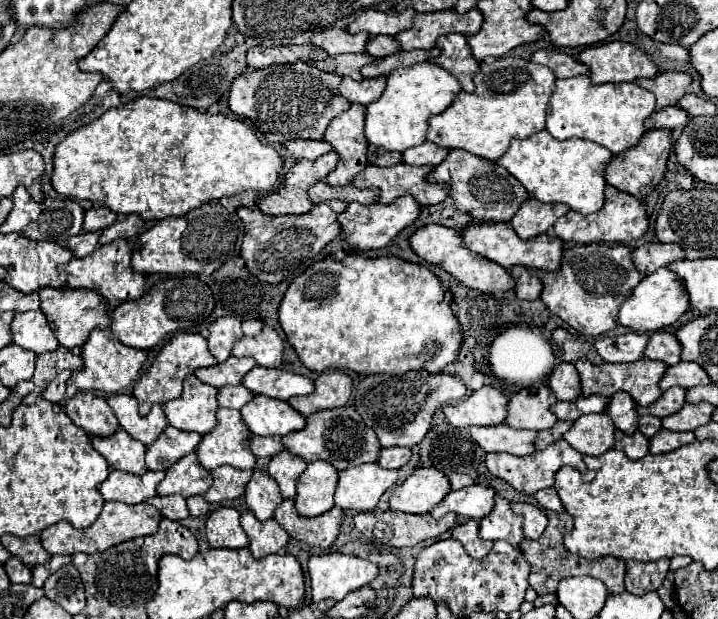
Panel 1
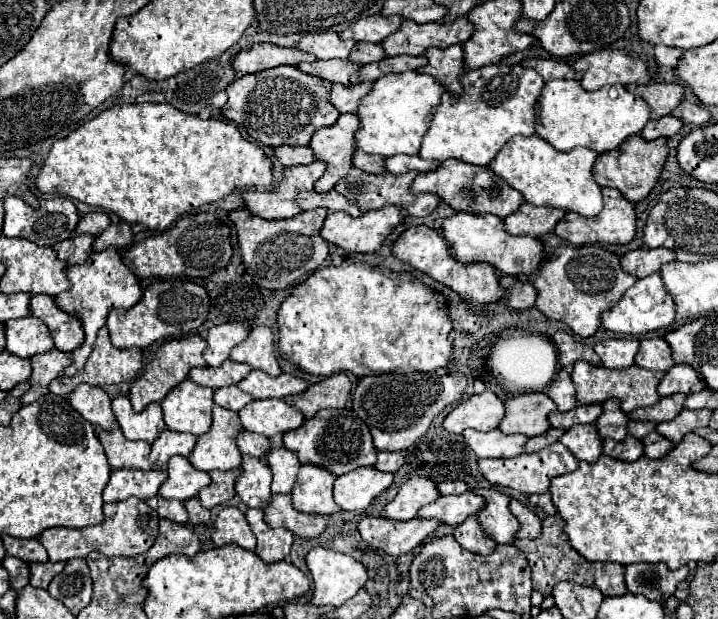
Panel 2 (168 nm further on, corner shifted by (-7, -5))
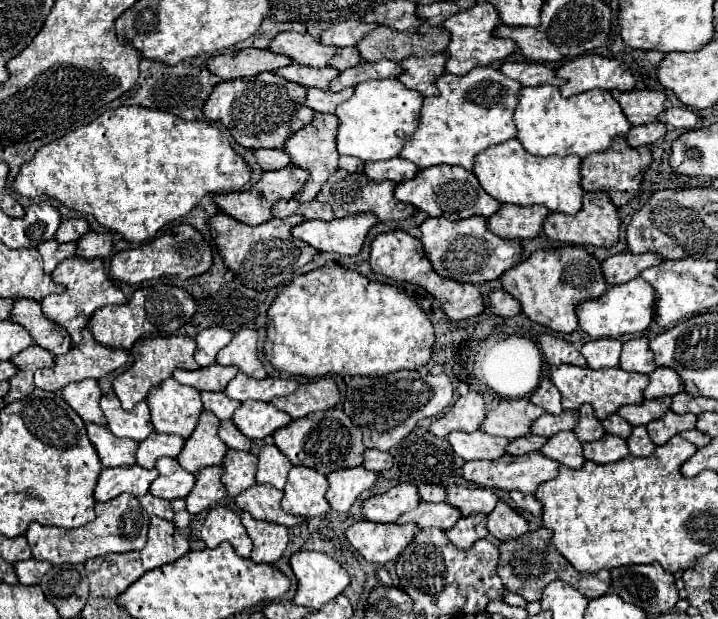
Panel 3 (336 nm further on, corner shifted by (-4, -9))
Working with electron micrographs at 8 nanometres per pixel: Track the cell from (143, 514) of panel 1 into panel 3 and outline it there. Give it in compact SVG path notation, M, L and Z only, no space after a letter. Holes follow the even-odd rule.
M120 494L108 502L96 502L96 518L80 528L52 528L32 522L26 530L28 546L36 560L46 560L50 564L84 564L90 558L104 556L110 552L130 552L140 550L146 544L146 532L150 516L140 506L138 498L132 494Z

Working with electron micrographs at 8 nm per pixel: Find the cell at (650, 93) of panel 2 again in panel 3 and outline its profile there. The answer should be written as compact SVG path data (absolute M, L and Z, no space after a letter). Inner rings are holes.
M630 90L630 92L612 92L612 96L622 106L622 112L626 114L632 126L654 122L658 114L664 112L664 102L666 102L664 92Z

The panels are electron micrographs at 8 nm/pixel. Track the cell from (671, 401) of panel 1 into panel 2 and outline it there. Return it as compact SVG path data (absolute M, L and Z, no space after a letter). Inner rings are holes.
M675 394L675 396L667 396L661 398L655 406L651 408L643 408L643 410L633 410L629 414L631 420L651 420L651 422L665 422L665 420L673 420L681 410L683 410L683 402L685 402L685 394Z

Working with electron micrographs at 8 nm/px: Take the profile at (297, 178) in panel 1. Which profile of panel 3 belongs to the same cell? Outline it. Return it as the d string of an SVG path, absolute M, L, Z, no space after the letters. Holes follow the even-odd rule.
M290 164L290 166L284 166L284 168L280 168L280 170L264 172L262 178L260 178L254 186L250 186L250 188L246 188L246 190L214 196L214 204L216 204L224 214L232 216L234 220L238 220L238 222L242 222L242 224L264 224L264 222L268 222L268 220L272 218L272 212L270 212L270 210L272 210L272 204L274 204L276 200L282 200L282 198L284 198L284 200L294 198L294 196L300 192L300 188L304 186L306 178L308 178L308 174L304 174L304 170L300 170L300 168L296 168L296 166Z

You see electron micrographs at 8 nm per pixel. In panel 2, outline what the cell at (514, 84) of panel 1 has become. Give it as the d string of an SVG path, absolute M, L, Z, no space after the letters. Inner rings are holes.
M489 64L483 66L479 70L469 70L465 72L461 78L461 84L465 88L465 92L461 96L449 94L445 92L439 104L439 110L435 112L433 120L431 120L431 128L427 130L427 134L423 136L423 144L421 144L421 158L427 160L439 160L445 162L447 158L457 158L469 164L477 164L477 166L487 166L487 162L491 162L495 158L495 154L507 144L507 140L511 140L511 136L521 134L521 136L533 136L535 128L537 128L537 102L541 96L541 90L545 86L545 80L531 68L523 68L519 64Z

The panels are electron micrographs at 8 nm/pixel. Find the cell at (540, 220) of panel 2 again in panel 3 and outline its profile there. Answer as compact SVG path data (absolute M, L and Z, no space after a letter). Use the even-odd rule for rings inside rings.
M500 204L500 210L492 214L486 222L490 232L508 240L536 238L542 230L544 218L550 214L544 206L514 206Z

